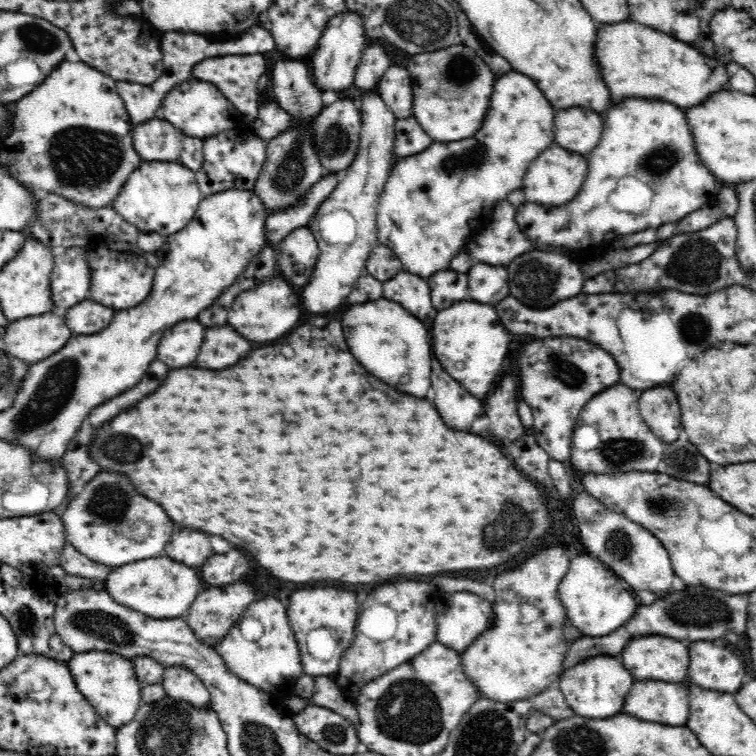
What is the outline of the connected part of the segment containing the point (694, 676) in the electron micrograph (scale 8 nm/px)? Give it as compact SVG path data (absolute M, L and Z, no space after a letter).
M702 640L690 644L688 648L690 648L688 676L694 684L728 692L742 688L746 670L738 656L724 648L718 648L712 642Z

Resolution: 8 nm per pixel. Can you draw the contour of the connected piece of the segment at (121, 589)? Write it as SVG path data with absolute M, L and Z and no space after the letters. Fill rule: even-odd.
M170 557L137 560L134 564L114 567L105 581L105 591L122 606L155 619L184 618L190 605L202 592L200 576L194 568L178 564Z

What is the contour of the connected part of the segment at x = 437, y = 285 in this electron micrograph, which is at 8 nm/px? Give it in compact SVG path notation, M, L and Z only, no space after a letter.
M448 268L430 276L427 281L430 287L431 303L435 309L442 310L462 300L472 301L466 273Z

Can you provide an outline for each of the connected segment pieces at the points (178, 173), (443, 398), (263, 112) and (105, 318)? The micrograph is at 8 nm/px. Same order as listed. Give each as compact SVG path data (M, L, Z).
M143 161L134 172L130 172L116 198L111 206L125 221L136 226L140 232L156 232L166 237L187 226L204 196L200 192L195 171L180 162Z
M435 355L431 357L431 387L434 389L434 406L438 408L442 420L454 430L472 430L472 424L482 416L482 402L460 386L445 370Z
M274 98L262 100L258 118L249 124L249 128L265 141L272 140L290 126L292 126L292 117L278 107L278 102L274 101Z
M84 300L80 304L76 304L74 308L66 310L66 324L74 334L94 334L100 332L102 328L106 328L110 324L114 316L114 310L98 304L98 302L90 302Z

